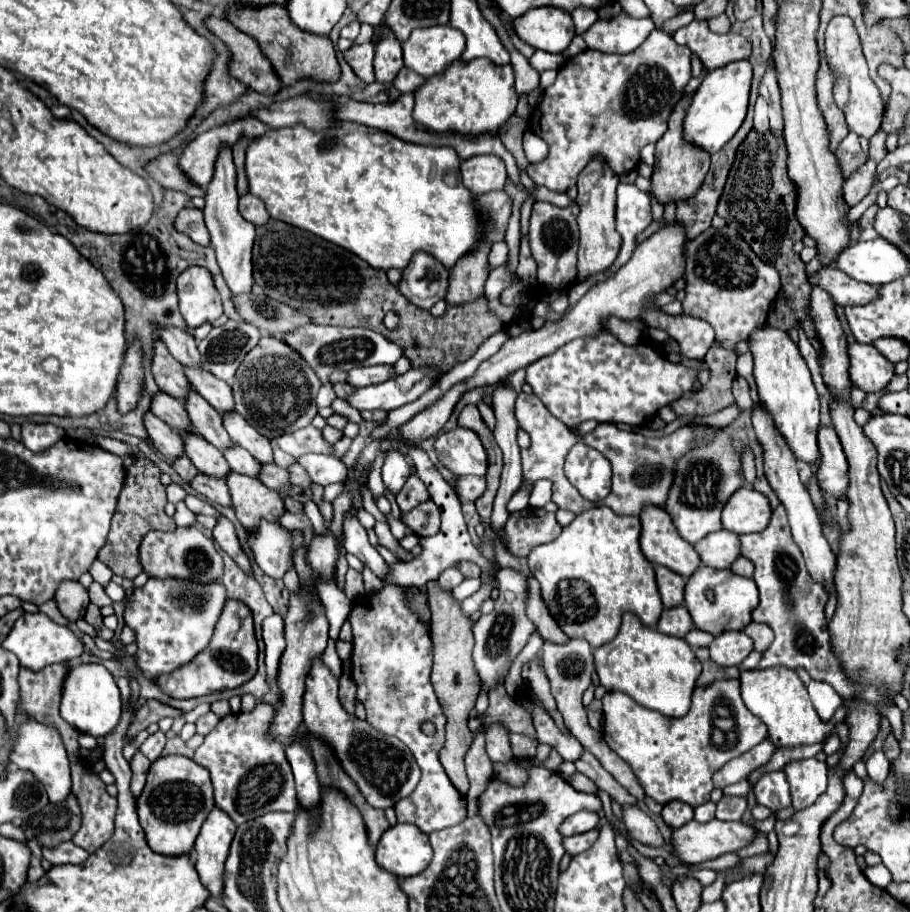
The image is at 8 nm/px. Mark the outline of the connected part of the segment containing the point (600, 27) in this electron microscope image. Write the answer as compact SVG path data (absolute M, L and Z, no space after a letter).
M620 12L614 20L598 20L592 24L582 38L588 48L610 54L629 54L634 52L654 30L654 22L650 18L630 18Z

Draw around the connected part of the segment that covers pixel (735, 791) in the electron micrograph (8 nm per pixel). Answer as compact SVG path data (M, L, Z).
M744 778L742 782L736 782L732 786L726 786L724 788L724 794L730 794L730 796L746 796L748 790L750 790L750 782L748 782L748 778Z

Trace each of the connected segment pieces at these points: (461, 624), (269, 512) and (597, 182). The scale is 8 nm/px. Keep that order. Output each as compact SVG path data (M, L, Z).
M434 580L426 584L428 596L430 596L430 610L432 610L432 642L434 642L434 668L432 668L432 684L438 694L438 700L442 704L442 710L448 718L446 722L446 744L440 750L440 762L450 776L452 784L458 786L462 794L468 792L468 778L464 772L464 756L472 744L472 732L468 728L468 714L476 704L476 696L480 692L478 674L474 674L474 662L472 662L472 622L468 616L460 612L460 604L456 604L450 596L450 592L444 592L438 588Z
M230 472L226 484L230 488L236 518L248 532L258 532L262 520L280 522L280 516L284 516L286 506L280 494L266 490L260 480Z
M592 160L578 176L578 198L576 204L580 206L578 214L578 228L580 228L580 250L578 250L578 282L586 282L588 278L606 272L622 246L622 238L614 226L614 208L616 208L616 186L618 176L606 166L602 160Z

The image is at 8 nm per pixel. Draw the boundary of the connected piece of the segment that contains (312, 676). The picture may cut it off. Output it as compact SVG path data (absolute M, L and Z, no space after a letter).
M320 656L312 662L312 670L306 678L302 714L308 732L314 734L314 738L322 738L322 742L334 750L334 756L342 764L344 772L356 782L370 806L390 808L416 788L420 780L420 768L412 752L398 738L382 734L380 730L374 730L370 722L346 712L338 700L338 680L320 662Z

